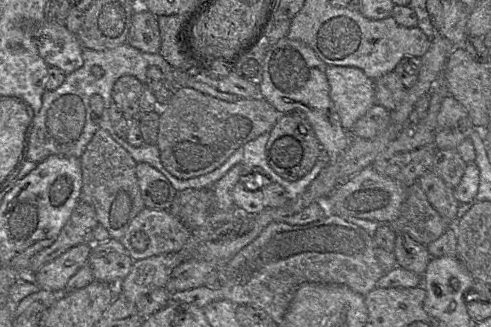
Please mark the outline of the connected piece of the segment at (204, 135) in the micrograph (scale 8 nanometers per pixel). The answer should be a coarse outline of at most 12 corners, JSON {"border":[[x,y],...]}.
{"border":[[178,88],[159,108],[164,168],[191,179],[270,132],[262,97]]}

